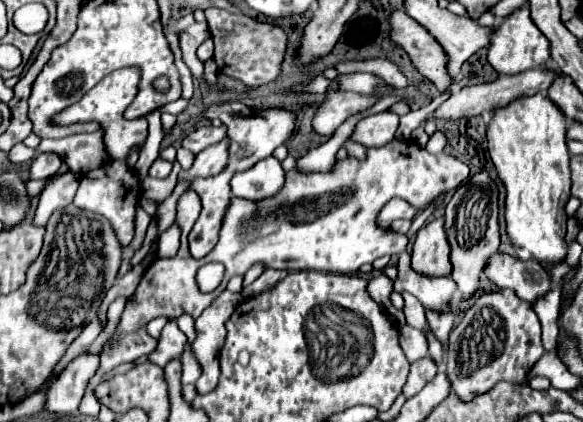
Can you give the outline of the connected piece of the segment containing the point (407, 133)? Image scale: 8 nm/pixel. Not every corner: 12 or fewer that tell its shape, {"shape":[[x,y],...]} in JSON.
{"shape":[[451,92],[437,96],[427,106],[400,117],[395,138],[411,139],[414,128],[419,127],[439,102]]}

